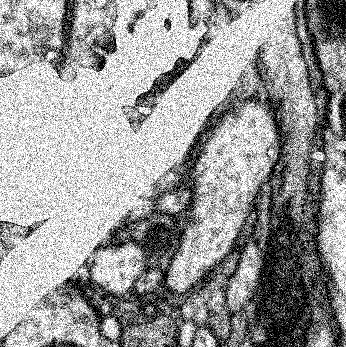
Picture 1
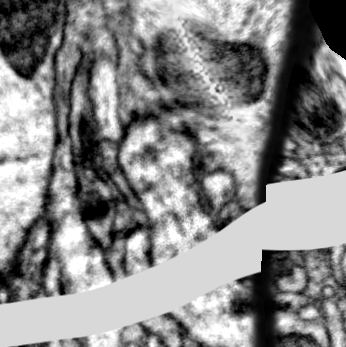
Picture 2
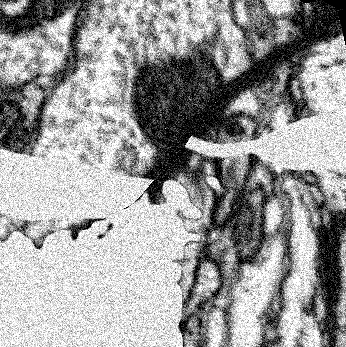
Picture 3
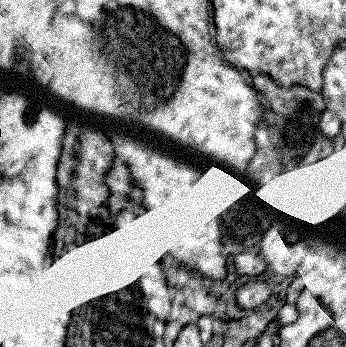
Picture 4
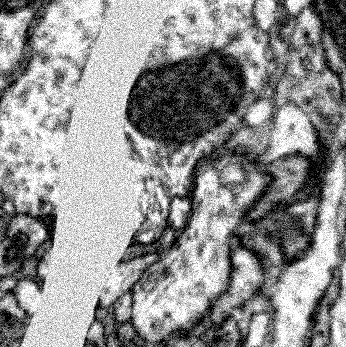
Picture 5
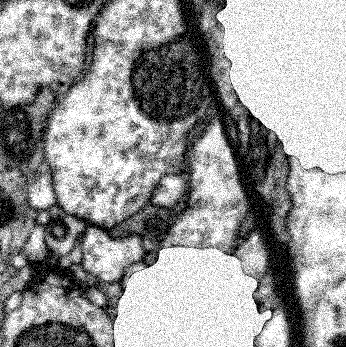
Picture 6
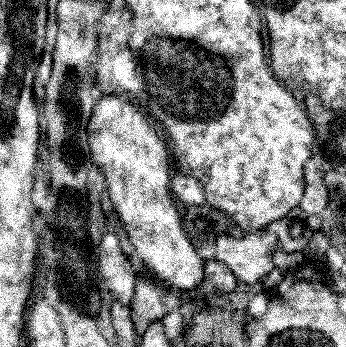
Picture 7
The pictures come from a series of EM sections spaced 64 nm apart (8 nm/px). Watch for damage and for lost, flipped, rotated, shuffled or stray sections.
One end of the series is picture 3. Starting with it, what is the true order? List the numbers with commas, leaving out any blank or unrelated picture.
3, 5, 2, 6, 7, 1, 4

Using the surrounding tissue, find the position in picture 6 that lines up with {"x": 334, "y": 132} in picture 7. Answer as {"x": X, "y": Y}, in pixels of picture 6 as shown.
{"x": 25, "y": 128}

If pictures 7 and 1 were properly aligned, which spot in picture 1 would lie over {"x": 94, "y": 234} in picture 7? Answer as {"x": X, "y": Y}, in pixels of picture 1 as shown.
{"x": 263, "y": 246}

